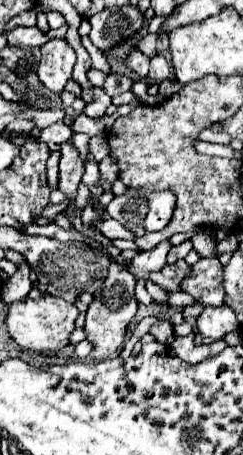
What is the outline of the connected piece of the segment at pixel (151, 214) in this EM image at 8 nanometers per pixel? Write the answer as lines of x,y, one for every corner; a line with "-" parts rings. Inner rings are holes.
126,190
106,206
106,212
134,234
144,236
162,230
170,222
174,202
172,192

